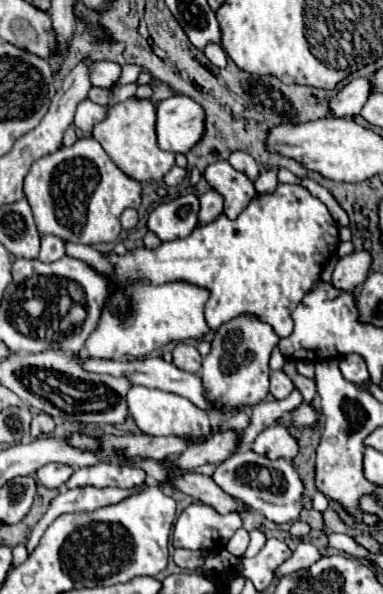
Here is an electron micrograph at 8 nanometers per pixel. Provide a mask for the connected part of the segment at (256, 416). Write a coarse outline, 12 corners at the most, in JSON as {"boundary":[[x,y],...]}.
{"boundary":[[295,389],[283,401],[261,401],[251,409],[251,425],[239,449],[249,451],[255,437],[303,403]]}

